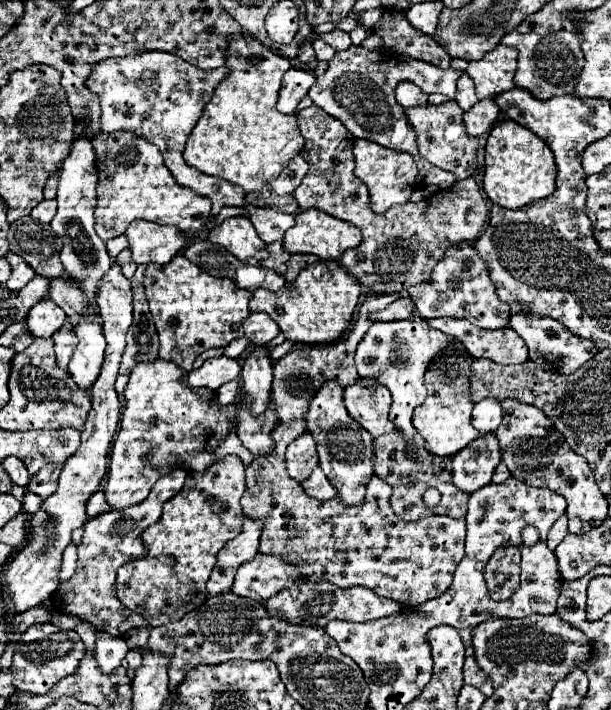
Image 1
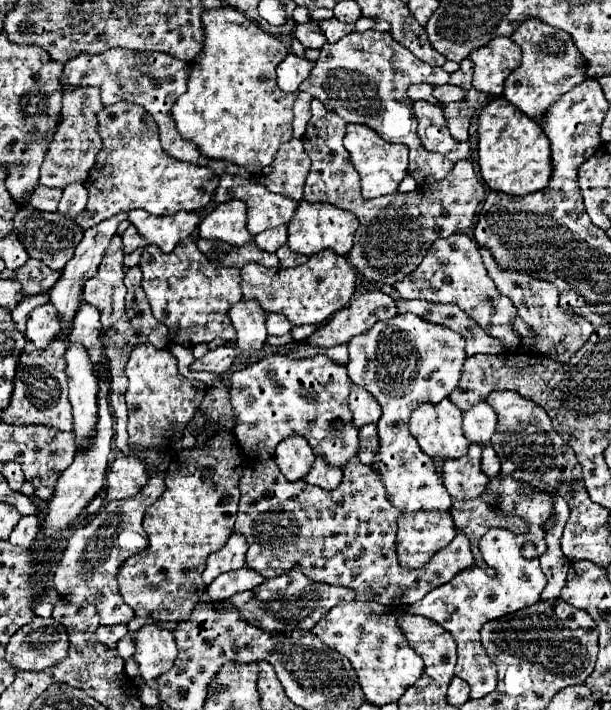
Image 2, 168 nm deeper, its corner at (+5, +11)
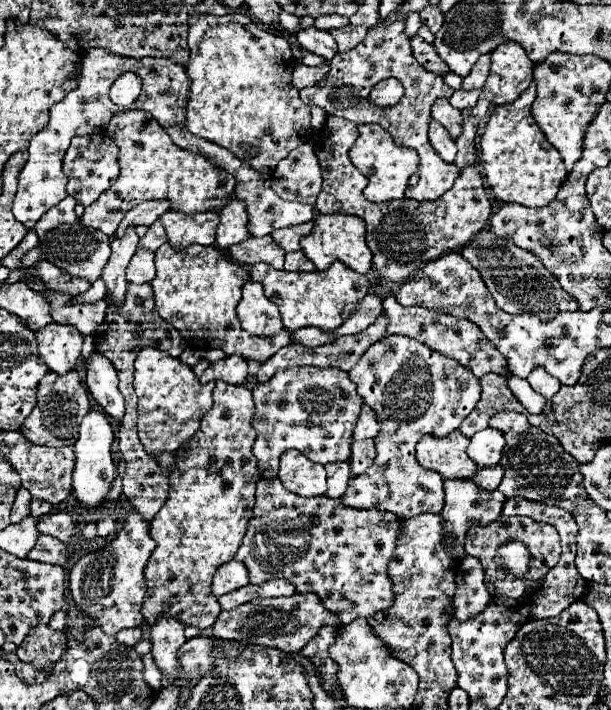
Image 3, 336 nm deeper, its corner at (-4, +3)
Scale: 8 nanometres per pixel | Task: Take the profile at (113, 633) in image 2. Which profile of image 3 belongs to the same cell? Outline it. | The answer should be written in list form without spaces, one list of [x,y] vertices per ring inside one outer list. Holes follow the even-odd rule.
[[[133,628],[133,630],[121,630],[117,636],[117,642],[123,646],[135,646],[141,640],[141,628]]]

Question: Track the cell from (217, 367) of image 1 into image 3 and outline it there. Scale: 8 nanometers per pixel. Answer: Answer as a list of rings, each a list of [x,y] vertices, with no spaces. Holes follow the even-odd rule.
[[[227,356],[219,362],[213,362],[203,376],[199,378],[201,382],[211,382],[211,380],[221,380],[227,384],[245,384],[247,380],[247,362],[243,356]]]

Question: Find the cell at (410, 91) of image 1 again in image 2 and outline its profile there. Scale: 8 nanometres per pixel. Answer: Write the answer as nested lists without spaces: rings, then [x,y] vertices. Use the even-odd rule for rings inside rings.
[[[416,84],[408,88],[408,96],[412,100],[424,100],[430,104],[438,104],[438,100],[432,96],[432,86],[430,84]]]

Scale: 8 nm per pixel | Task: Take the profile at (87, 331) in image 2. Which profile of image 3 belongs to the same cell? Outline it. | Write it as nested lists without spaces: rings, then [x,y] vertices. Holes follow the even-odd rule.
[[[95,350],[85,360],[85,370],[87,370],[85,384],[93,400],[103,408],[105,414],[113,416],[115,420],[121,420],[125,412],[125,400],[123,400],[123,394],[119,392],[117,370],[113,368],[111,360]]]

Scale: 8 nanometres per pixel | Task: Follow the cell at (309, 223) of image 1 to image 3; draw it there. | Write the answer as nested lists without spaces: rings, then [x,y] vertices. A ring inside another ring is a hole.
[[[319,214],[313,220],[311,234],[301,238],[301,250],[317,266],[317,270],[329,268],[335,260],[341,260],[351,270],[367,274],[371,268],[371,252],[365,242],[365,222],[359,216],[347,214]]]

